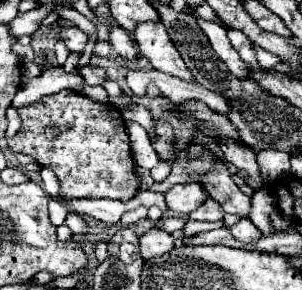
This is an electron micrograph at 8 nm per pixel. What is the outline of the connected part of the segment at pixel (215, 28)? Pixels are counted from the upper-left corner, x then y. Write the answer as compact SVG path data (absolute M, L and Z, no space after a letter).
M198 20L198 26L200 26L202 32L208 36L214 52L226 62L226 66L230 68L230 72L232 72L238 80L246 80L246 78L248 78L246 64L242 62L242 58L238 56L238 52L236 52L234 46L230 44L230 40L228 40L228 36L226 36L226 28L224 28L222 24L204 22L204 20Z

